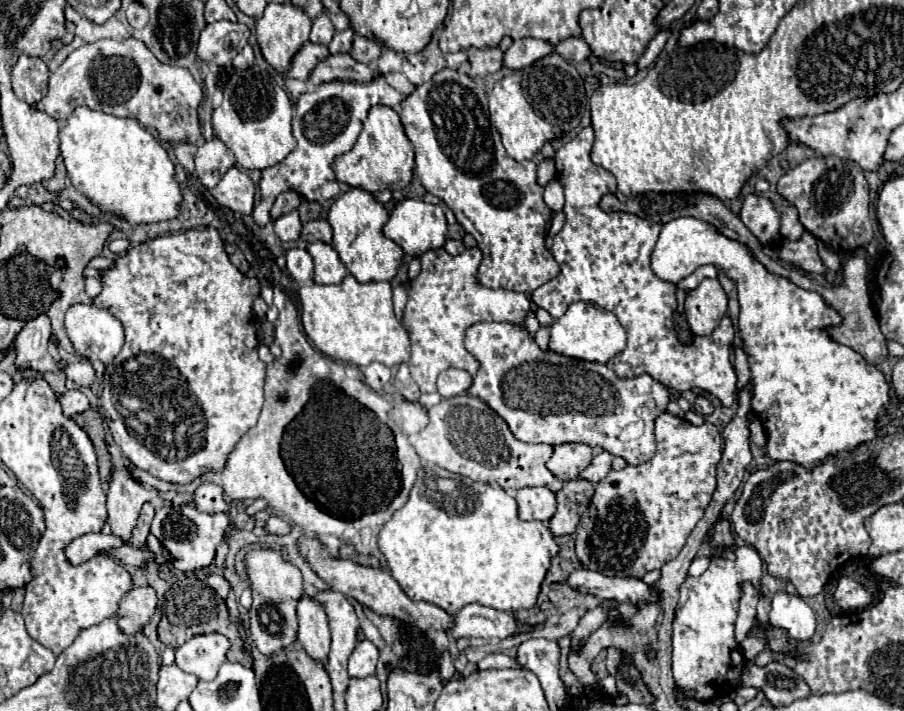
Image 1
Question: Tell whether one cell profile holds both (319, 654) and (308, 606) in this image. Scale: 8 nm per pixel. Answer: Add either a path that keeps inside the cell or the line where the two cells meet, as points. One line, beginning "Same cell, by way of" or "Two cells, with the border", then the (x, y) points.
Same cell, by way of (308, 623)

